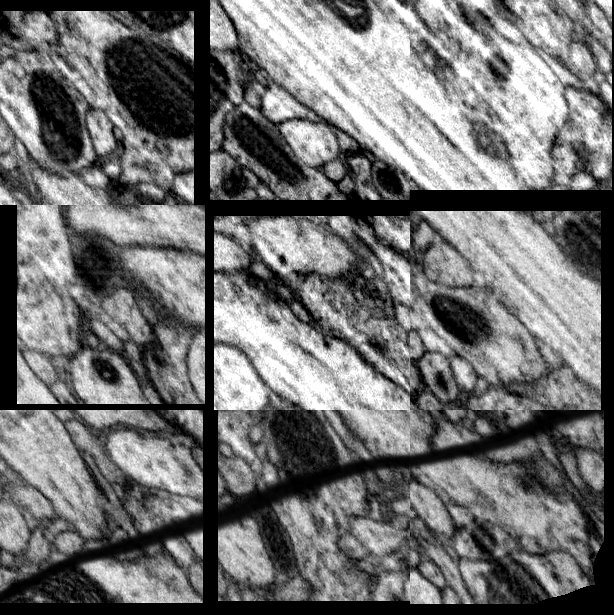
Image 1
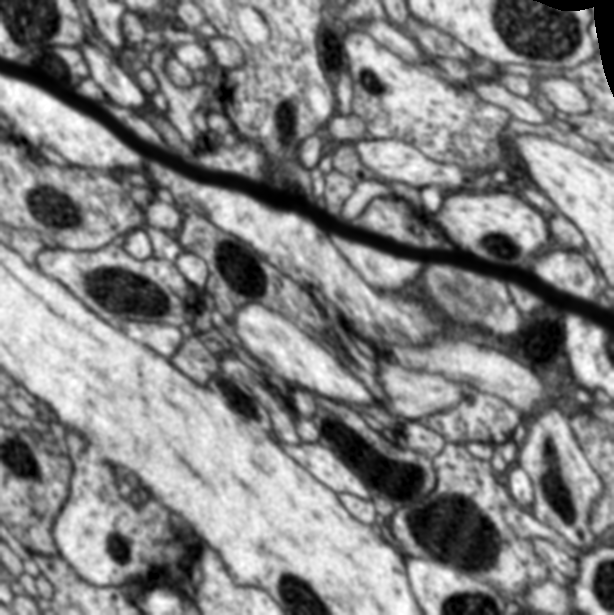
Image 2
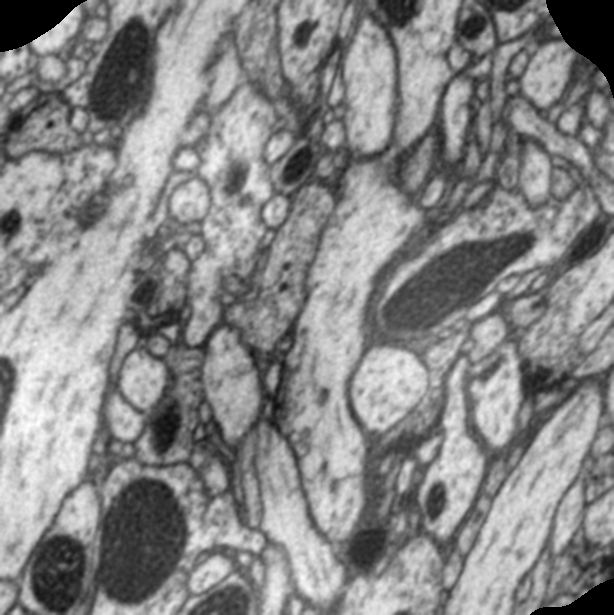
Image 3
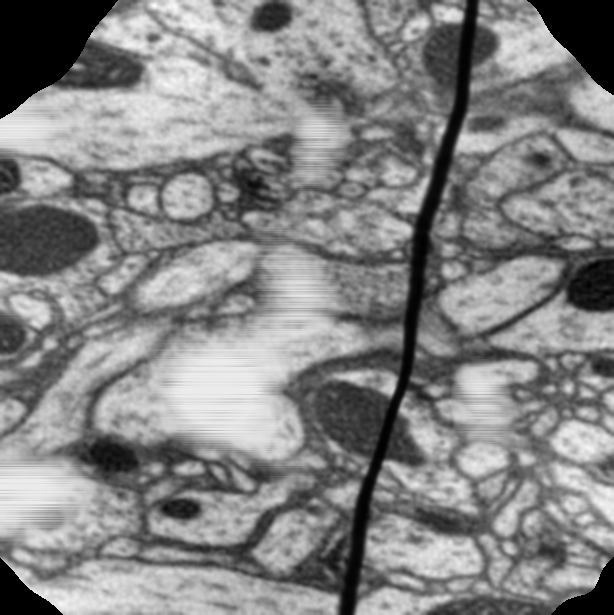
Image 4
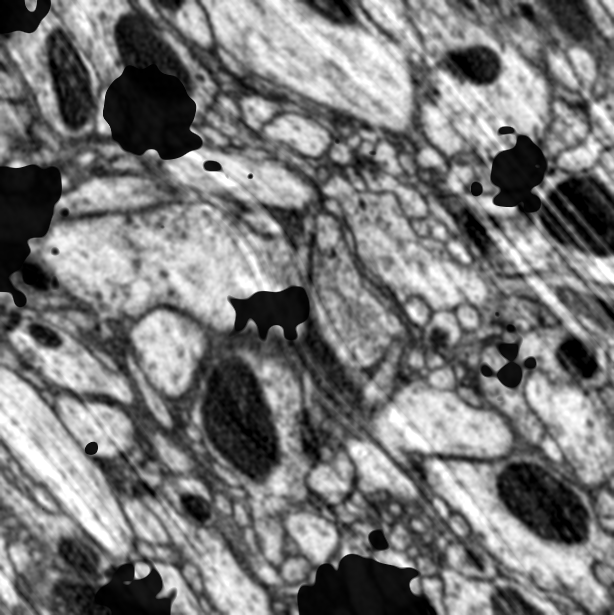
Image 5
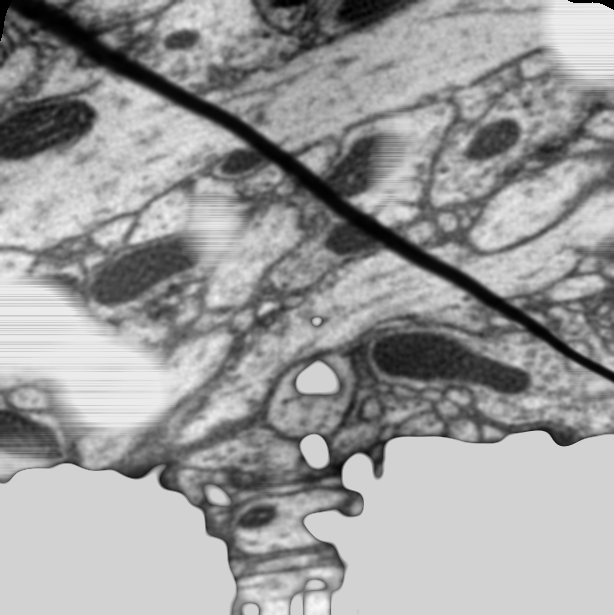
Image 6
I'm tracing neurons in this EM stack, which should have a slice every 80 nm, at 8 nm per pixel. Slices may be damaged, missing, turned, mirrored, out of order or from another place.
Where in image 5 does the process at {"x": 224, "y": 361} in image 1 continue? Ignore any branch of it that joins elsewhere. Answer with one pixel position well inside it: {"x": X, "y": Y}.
{"x": 170, "y": 354}

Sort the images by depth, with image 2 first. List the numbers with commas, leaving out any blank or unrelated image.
2, 6, 1, 3, 4, 5

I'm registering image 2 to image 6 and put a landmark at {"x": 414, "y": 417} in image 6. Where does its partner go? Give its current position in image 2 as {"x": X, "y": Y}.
{"x": 349, "y": 174}

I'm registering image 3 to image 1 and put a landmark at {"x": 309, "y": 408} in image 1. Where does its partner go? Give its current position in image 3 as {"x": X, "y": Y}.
{"x": 374, "y": 296}

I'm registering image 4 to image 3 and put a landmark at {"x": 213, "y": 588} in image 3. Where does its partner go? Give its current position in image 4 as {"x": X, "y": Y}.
{"x": 20, "y": 315}

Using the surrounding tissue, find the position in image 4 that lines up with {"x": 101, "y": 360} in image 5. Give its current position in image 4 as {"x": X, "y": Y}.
{"x": 230, "y": 491}

